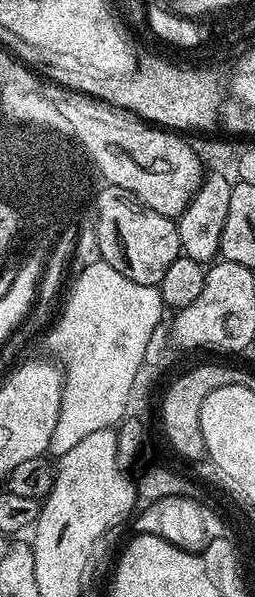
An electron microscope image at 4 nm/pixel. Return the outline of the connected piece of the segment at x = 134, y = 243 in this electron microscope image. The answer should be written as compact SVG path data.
M103 186L94 199L93 213L103 261L117 268L121 276L129 276L129 280L137 280L137 284L158 286L169 264L181 257L176 219L153 212L153 208L136 200L128 190L119 186Z

